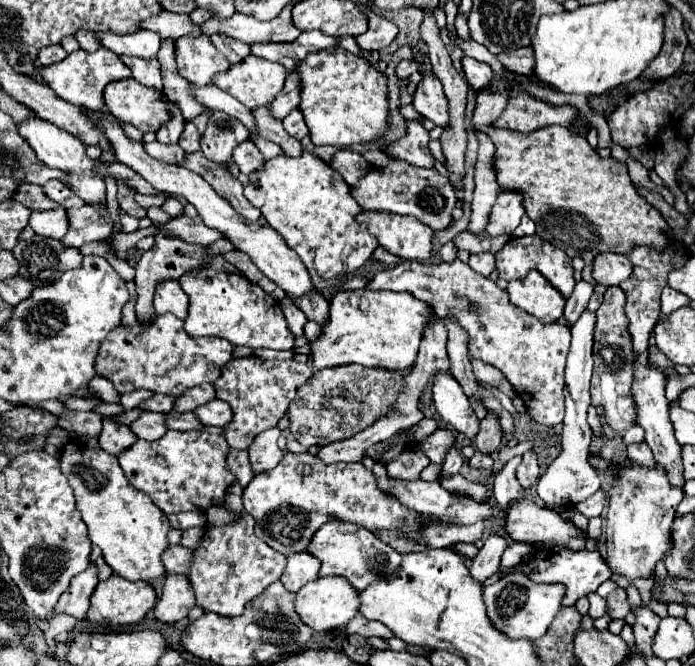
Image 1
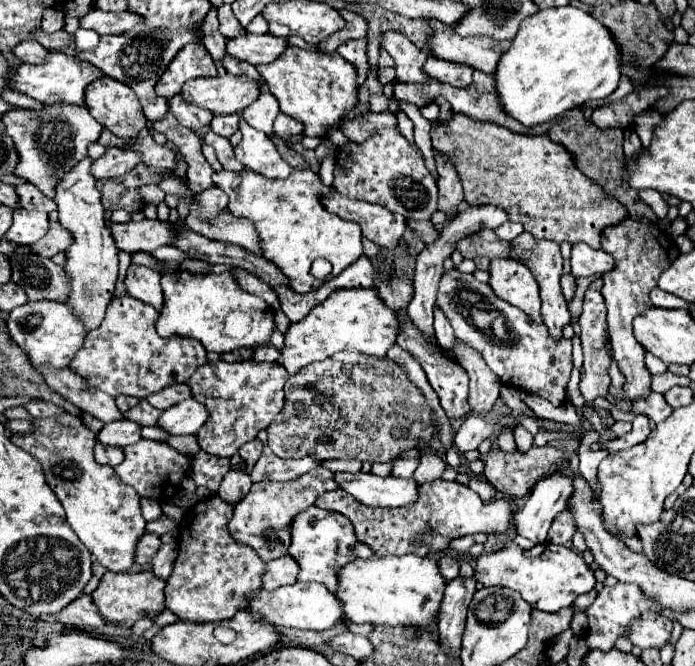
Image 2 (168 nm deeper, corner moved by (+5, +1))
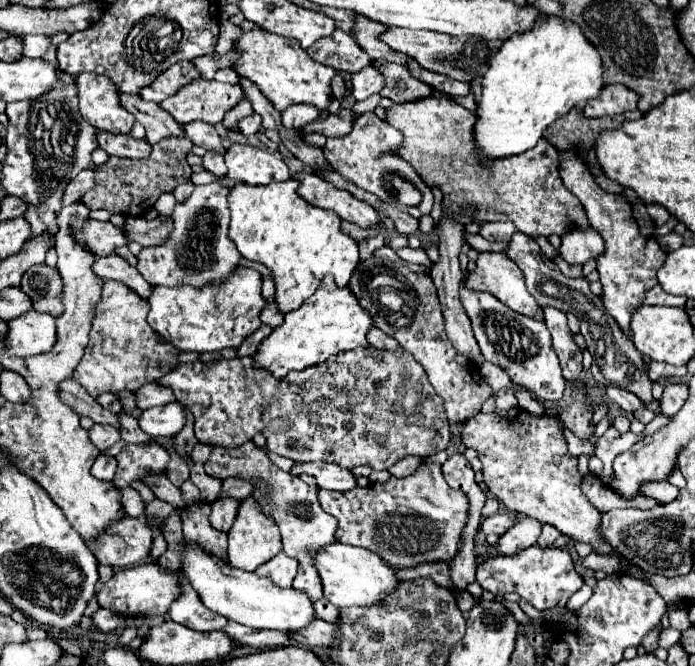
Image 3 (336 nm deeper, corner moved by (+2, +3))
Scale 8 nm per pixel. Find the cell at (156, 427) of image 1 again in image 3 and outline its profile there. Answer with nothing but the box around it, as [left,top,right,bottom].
[88,425,120,451]

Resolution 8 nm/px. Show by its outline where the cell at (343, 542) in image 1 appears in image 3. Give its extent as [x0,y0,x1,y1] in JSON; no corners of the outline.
[204,441,338,601]

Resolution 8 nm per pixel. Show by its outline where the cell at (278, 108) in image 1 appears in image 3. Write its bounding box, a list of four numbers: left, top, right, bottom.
[238,113,262,135]

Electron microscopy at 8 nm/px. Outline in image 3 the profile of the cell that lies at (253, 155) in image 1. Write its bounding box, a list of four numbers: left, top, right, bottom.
[202,151,226,177]

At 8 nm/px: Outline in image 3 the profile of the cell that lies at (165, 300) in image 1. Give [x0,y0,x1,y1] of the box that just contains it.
[94,255,152,299]

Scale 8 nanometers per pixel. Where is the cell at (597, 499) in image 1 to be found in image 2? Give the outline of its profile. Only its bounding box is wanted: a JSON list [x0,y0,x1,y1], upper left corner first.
[549,509,575,545]

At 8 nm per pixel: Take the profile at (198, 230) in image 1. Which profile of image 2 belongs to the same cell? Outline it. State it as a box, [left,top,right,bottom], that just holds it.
[111,221,171,251]

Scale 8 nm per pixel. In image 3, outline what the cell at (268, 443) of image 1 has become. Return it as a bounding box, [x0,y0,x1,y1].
[210,499,238,533]

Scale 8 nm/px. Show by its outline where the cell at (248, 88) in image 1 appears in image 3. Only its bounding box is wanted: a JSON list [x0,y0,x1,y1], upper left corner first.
[158,79,244,125]

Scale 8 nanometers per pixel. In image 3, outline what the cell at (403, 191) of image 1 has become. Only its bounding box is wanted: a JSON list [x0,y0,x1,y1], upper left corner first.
[324,111,434,219]

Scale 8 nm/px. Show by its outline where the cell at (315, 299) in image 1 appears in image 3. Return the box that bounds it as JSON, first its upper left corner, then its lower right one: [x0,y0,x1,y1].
[122,215,172,247]

